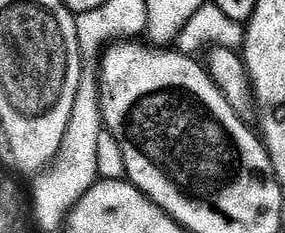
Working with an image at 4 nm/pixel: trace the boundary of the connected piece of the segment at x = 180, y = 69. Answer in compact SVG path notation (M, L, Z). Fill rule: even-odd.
M125 41L125 46L112 44L104 50L106 51L104 63L101 64L100 76L98 75L100 113L103 115L103 125L106 127L107 133L112 134L114 140L118 140L118 144L122 148L126 175L131 172L134 160L146 160L146 162L138 162L138 166L144 166L144 164L148 168L156 168L156 166L150 166L152 162L146 158L146 154L138 154L130 146L130 140L126 136L122 136L122 128L120 128L122 120L128 120L128 114L132 114L132 112L174 112L168 101L168 97L172 94L172 86L180 86L176 90L175 97L177 99L189 98L198 108L198 112L204 112L208 119L224 120L240 142L253 142L258 137L253 129L250 130L243 123L245 121L241 115L236 114L234 108L230 108L224 93L212 85L207 69L201 63L199 66L195 62L197 61L195 57L181 54L172 48L143 50L142 47L134 46L130 42L132 41ZM125 160L130 160L130 162L125 162Z

